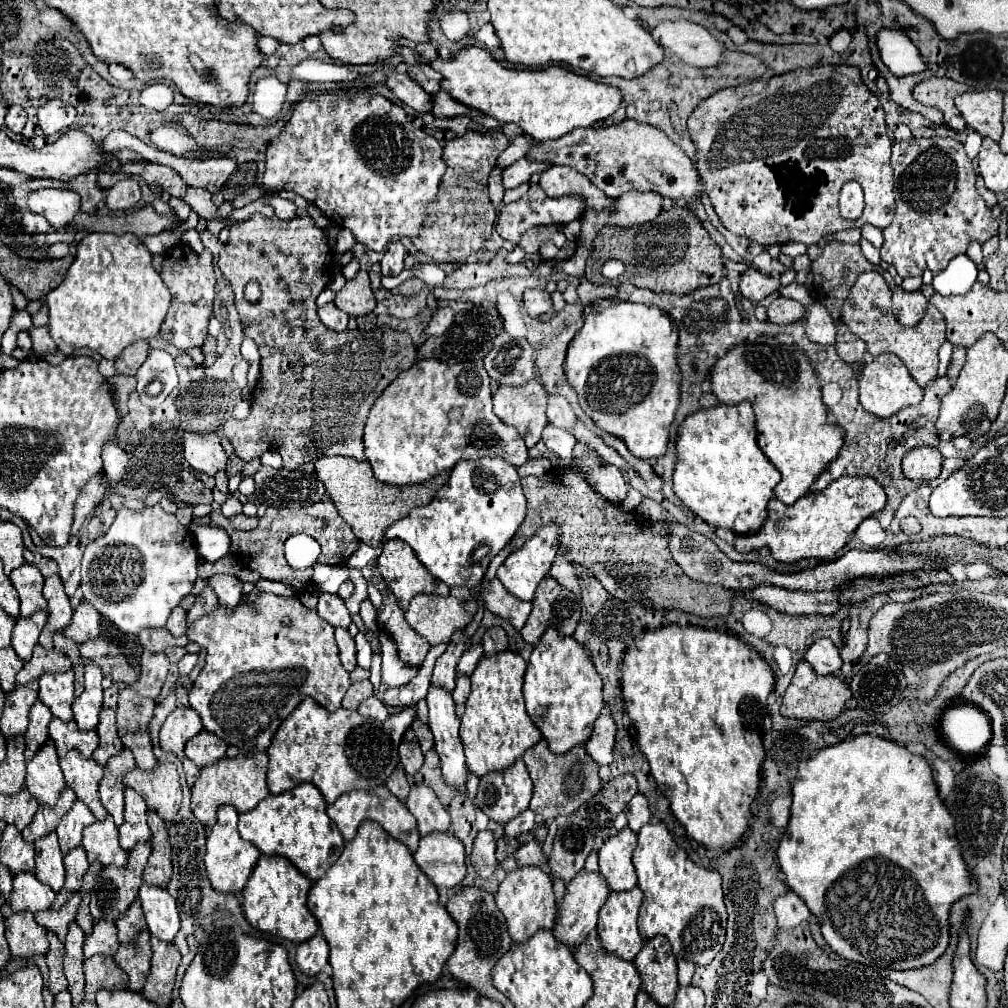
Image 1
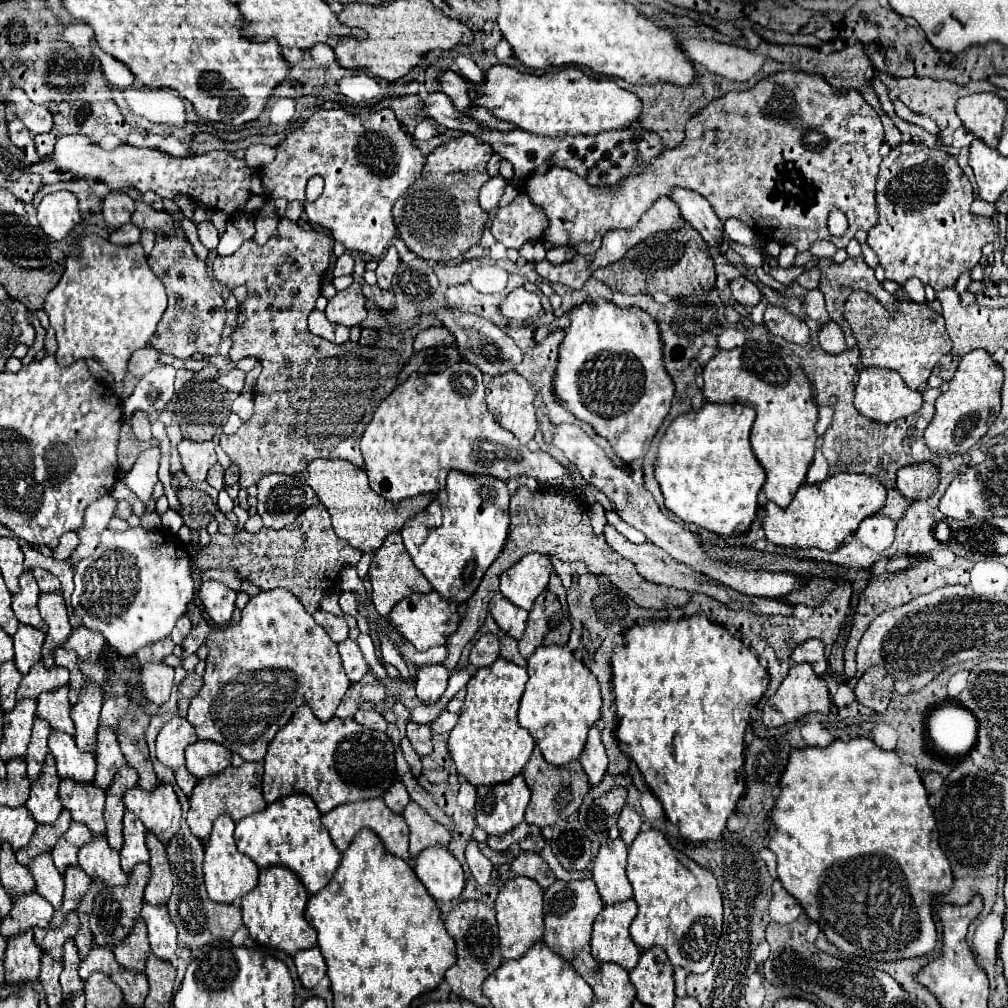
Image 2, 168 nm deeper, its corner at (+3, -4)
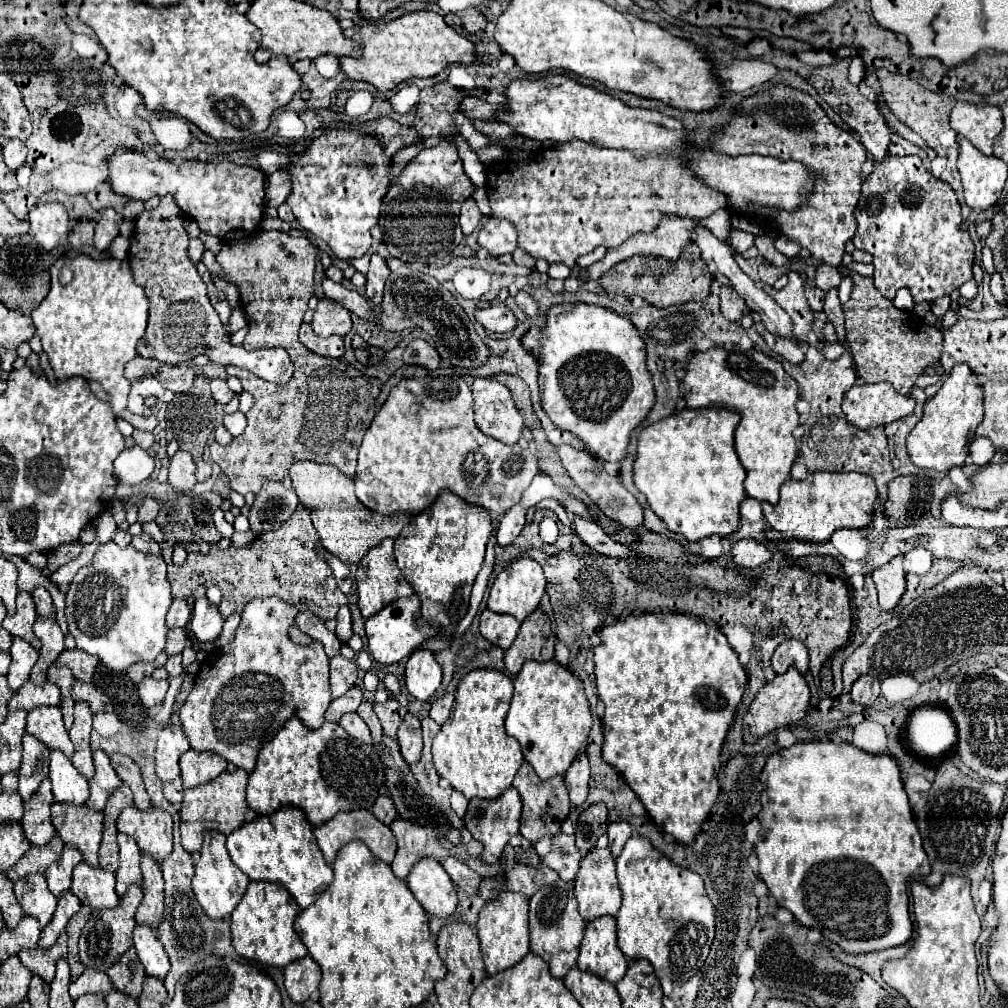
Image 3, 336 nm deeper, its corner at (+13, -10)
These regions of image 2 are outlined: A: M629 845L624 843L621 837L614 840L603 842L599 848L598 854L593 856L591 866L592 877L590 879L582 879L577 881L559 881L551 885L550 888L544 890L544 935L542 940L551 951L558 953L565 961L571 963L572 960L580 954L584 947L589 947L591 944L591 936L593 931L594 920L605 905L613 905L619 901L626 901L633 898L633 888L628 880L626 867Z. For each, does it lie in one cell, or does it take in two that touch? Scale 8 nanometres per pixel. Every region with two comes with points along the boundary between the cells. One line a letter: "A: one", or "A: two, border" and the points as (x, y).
A: two, border (590, 878), (593, 880), (597, 892), (605, 904)

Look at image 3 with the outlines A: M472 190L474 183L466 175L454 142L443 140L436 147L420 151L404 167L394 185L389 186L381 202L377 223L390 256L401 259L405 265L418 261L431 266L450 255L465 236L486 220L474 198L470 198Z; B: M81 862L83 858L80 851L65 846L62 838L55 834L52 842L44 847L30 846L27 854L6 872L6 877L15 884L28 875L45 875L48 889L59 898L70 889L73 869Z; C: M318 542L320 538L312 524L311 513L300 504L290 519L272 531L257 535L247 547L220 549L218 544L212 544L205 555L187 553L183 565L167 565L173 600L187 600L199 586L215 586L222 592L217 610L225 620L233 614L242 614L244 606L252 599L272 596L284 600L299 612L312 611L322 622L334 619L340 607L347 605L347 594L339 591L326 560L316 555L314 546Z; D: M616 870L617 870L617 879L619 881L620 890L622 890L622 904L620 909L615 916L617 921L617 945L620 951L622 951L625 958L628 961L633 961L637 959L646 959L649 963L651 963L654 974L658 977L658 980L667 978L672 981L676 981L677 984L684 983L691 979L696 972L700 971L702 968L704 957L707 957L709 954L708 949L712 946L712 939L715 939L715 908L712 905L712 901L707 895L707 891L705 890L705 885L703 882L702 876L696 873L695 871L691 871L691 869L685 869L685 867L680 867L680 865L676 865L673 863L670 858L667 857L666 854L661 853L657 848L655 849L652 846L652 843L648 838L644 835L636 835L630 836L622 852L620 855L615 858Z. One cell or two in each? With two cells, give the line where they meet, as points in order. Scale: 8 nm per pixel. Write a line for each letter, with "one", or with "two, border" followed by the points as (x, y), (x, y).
A: two, border (469, 198), (460, 206), (458, 216), (459, 227), (464, 236)
B: two, border (65, 846), (60, 852), (59, 857), (45, 871), (45, 874)
C: one
D: one

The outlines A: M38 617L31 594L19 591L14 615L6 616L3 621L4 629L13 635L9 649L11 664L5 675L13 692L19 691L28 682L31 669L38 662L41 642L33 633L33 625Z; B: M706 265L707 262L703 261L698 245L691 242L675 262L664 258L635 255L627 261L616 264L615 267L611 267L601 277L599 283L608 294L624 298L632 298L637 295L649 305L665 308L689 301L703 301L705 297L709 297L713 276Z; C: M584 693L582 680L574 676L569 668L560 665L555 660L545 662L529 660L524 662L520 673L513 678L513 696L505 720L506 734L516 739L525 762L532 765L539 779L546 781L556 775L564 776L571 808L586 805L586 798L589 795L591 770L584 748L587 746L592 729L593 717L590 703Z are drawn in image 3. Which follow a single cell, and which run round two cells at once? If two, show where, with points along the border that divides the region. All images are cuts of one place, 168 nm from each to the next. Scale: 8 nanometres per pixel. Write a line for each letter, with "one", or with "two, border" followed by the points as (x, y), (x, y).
A: two, border (13, 638), (21, 638), (38, 650)
B: one
C: two, border (583, 750), (567, 768), (564, 775)

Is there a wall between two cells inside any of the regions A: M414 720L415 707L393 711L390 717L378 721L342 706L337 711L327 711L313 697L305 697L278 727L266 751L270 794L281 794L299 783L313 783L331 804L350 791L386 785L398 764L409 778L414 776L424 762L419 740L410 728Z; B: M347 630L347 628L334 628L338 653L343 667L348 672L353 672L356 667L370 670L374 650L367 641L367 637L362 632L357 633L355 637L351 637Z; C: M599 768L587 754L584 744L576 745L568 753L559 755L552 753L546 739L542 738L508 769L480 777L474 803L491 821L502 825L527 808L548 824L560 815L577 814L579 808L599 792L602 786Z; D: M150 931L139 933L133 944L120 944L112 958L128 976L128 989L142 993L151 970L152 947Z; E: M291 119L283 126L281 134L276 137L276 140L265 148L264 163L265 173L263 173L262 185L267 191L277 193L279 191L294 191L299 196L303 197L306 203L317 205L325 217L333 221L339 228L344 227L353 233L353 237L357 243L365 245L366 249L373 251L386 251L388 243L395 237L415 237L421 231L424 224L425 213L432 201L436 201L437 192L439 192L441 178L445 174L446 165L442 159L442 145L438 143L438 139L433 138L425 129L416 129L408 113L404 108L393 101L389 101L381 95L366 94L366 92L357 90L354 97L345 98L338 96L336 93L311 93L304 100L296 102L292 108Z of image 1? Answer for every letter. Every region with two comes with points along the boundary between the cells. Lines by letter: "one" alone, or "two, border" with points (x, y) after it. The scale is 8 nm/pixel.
A: two, border (410, 728), (402, 735), (398, 745), (397, 752), (400, 763)
B: two, border (354, 637), (355, 659), (358, 666)
C: two, border (522, 759), (532, 784), (528, 807)
D: one
E: one

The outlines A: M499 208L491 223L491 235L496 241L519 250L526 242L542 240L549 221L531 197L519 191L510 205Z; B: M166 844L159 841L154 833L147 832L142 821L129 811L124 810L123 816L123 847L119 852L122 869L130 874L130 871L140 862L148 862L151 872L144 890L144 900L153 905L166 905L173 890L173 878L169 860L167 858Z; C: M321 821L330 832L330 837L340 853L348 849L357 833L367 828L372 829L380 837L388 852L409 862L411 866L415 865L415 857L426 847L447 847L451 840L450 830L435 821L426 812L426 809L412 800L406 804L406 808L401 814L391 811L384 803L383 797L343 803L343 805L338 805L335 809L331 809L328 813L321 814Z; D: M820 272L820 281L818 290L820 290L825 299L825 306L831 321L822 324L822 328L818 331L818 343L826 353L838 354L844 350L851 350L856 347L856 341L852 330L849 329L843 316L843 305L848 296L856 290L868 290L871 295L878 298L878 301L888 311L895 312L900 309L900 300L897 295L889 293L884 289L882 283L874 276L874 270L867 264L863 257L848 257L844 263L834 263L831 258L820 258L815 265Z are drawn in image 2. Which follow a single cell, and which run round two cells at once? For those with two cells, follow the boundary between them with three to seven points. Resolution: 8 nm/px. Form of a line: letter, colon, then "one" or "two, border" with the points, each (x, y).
A: one
B: two, border (147, 832), (145, 844), (149, 854), (148, 861)
C: two, border (401, 814), (408, 827), (410, 862)
D: two, border (831, 321), (841, 329), (847, 349)

